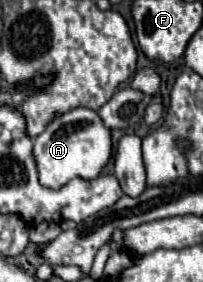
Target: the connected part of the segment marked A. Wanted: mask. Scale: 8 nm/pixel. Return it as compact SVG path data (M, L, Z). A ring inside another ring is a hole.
M78 107L58 117L58 121L52 121L46 131L36 137L34 157L40 173L40 183L48 189L60 189L74 177L92 181L112 159L112 133L96 111Z

